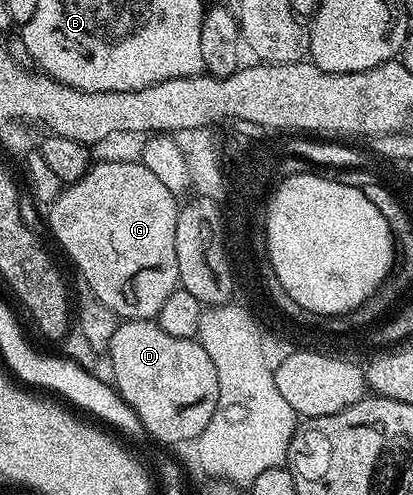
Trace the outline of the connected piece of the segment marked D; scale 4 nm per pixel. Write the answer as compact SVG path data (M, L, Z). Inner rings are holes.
M156 319L126 320L118 323L114 337L111 338L108 355L115 366L113 387L139 414L146 433L161 444L181 444L184 440L196 441L201 431L211 422L215 406L219 402L219 378L215 374L215 362L207 358L207 350L196 340L175 338L157 325Z

